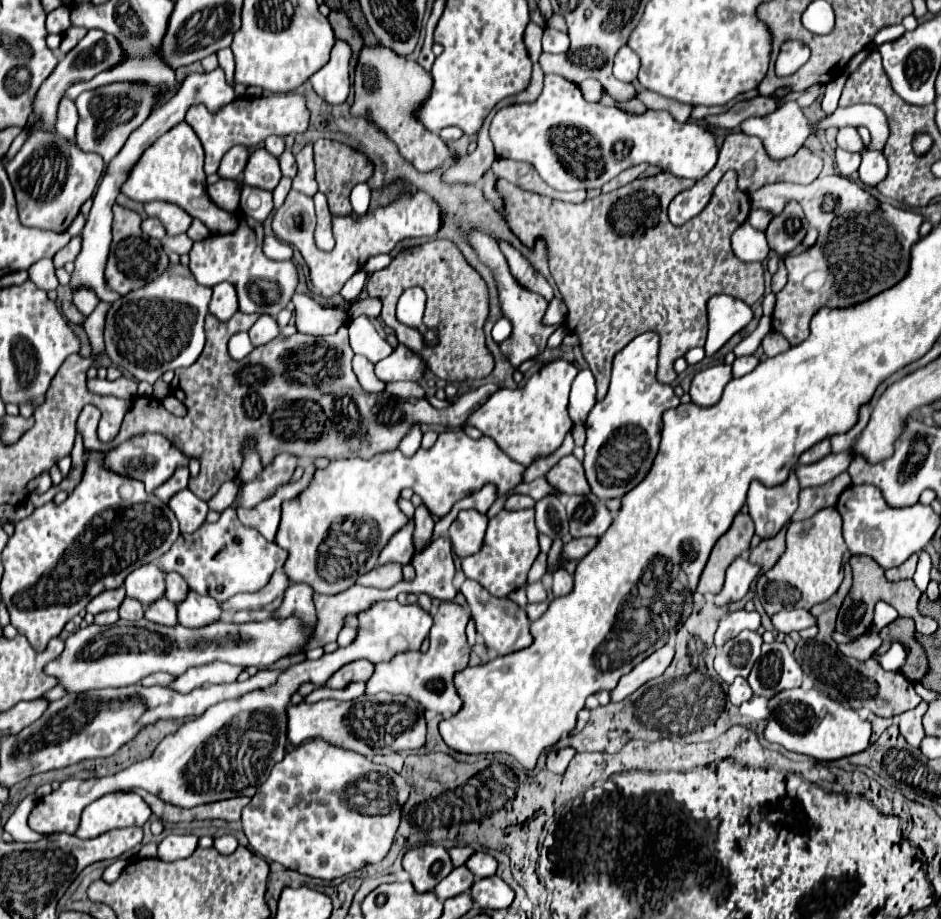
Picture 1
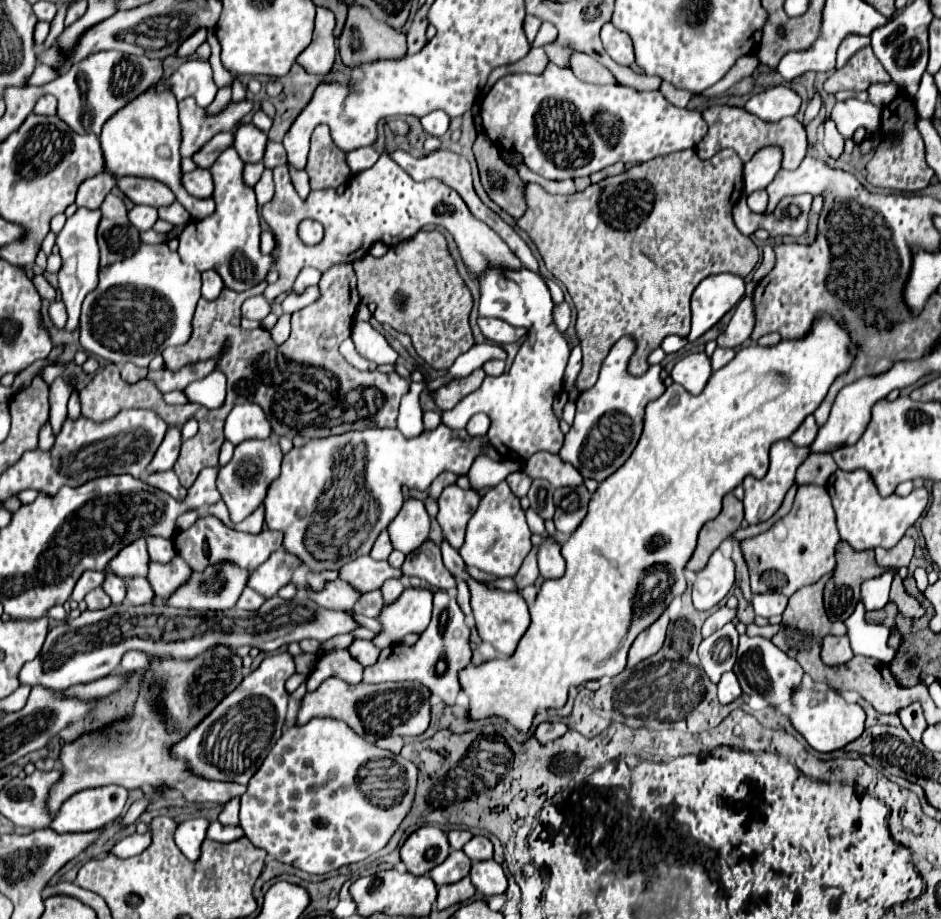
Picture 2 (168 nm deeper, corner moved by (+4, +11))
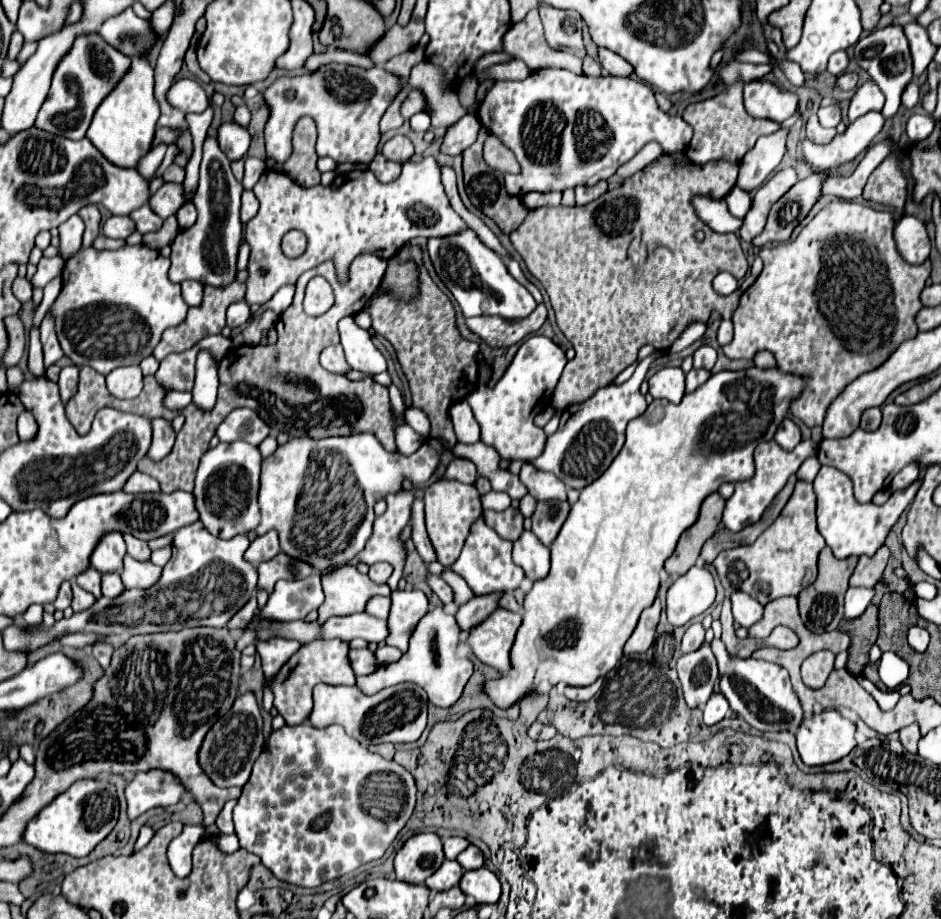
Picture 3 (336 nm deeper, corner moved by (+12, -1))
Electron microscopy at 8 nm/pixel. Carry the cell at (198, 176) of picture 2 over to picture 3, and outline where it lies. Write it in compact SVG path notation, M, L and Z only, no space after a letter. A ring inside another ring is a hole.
M164 184L158 192L154 192L150 206L160 218L168 218L180 210L186 202L186 192L182 184Z

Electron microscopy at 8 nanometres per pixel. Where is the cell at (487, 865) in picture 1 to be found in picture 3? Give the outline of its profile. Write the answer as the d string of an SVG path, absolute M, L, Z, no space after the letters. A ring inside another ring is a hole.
M470 844L466 850L462 850L456 860L460 862L460 866L462 866L464 870L478 870L478 868L484 866L484 856L482 856L482 852L480 852L476 846L472 846L472 844Z

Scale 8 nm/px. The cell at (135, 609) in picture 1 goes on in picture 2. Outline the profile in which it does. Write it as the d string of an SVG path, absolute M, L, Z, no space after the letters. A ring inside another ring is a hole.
M106 570L106 576L104 576L104 582L102 582L102 588L104 592L112 598L114 604L120 604L124 600L124 580L116 574L112 574L110 570Z

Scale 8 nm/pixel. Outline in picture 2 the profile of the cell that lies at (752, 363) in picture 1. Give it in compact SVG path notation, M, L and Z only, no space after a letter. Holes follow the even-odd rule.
M716 348L714 354L710 356L710 366L712 366L712 370L720 370L722 366L726 366L726 364L732 360L734 354L736 354L736 352L734 352L732 348Z

